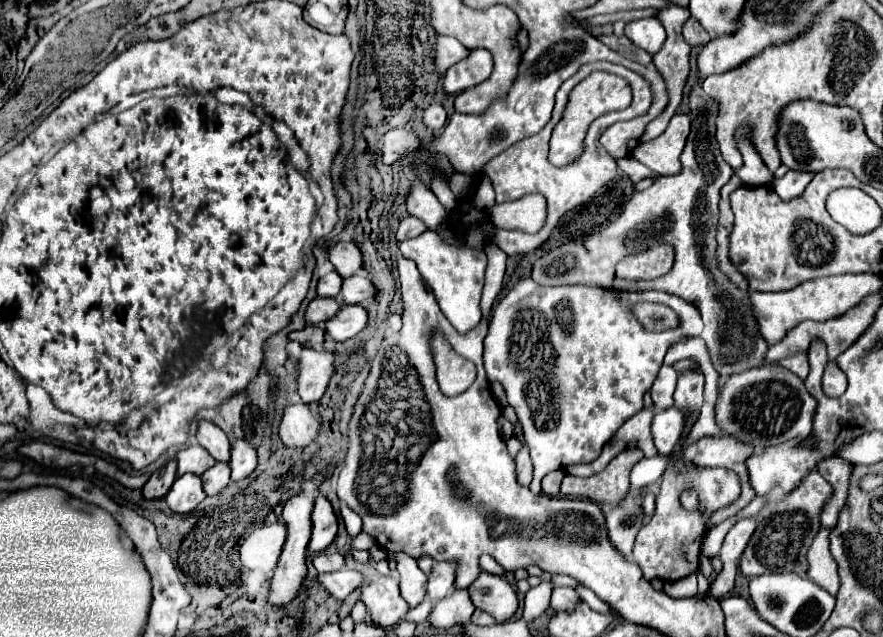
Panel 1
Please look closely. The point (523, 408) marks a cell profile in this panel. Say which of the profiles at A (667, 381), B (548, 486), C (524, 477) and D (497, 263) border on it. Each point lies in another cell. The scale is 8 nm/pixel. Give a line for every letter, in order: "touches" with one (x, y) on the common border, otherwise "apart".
A: touches (654, 378)
B: touches (549, 473)
C: touches (531, 463)
D: touches (493, 305)

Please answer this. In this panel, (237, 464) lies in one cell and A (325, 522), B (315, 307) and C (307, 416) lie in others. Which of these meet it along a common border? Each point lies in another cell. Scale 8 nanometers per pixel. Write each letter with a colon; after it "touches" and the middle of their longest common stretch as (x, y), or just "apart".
A: apart
B: apart
C: apart

